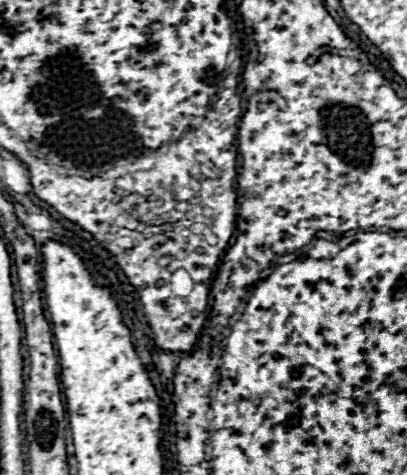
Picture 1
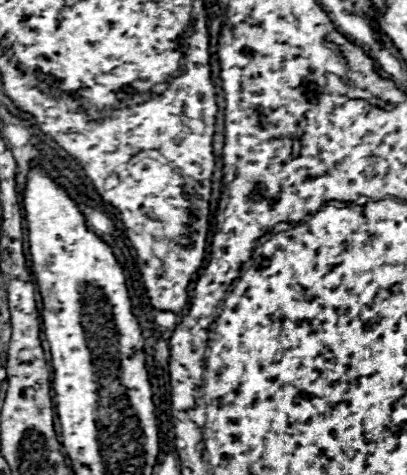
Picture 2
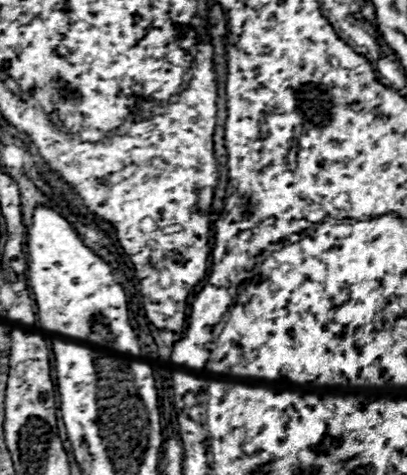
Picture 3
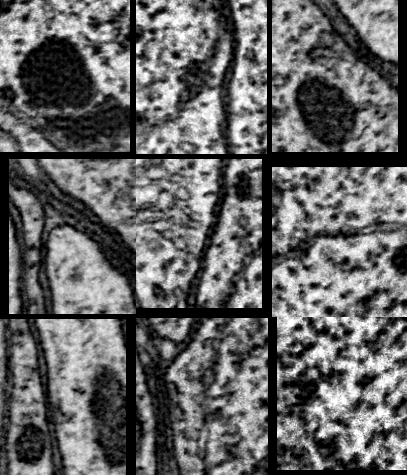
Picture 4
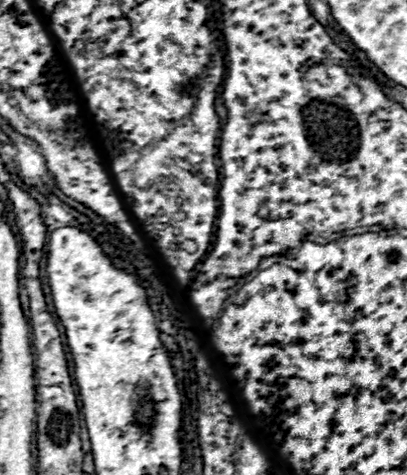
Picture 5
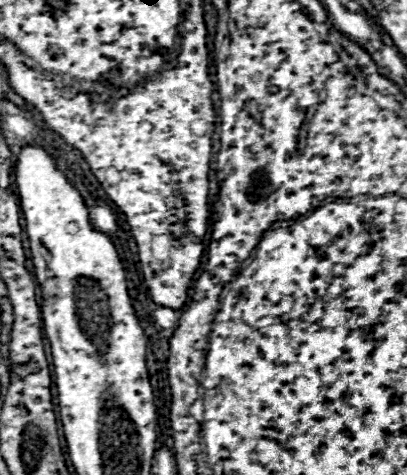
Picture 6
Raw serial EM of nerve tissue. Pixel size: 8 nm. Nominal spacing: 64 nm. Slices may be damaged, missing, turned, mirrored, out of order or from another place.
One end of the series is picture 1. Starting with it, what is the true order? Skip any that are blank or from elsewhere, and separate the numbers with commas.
1, 5, 4, 3, 2, 6

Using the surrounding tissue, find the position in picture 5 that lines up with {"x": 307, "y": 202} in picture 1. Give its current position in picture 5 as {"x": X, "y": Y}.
{"x": 294, "y": 209}

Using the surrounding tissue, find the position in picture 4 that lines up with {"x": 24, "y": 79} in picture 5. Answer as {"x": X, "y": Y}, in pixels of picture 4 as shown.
{"x": 3, "y": 80}

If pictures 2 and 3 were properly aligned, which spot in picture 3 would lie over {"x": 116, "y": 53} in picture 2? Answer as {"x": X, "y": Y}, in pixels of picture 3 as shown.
{"x": 115, "y": 61}

